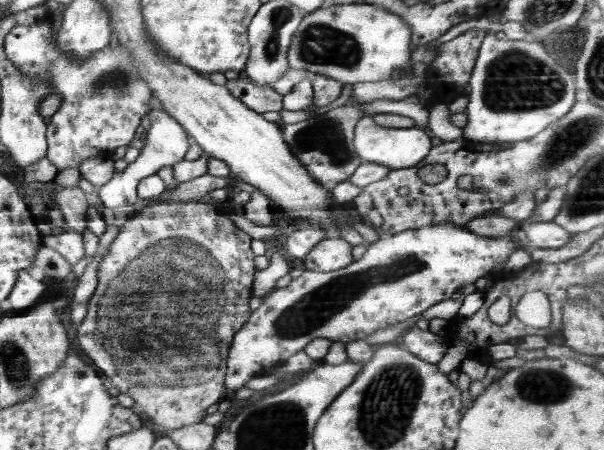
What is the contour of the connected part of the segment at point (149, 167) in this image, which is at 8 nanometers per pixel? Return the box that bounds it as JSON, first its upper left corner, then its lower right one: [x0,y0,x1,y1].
[98,109,190,209]

